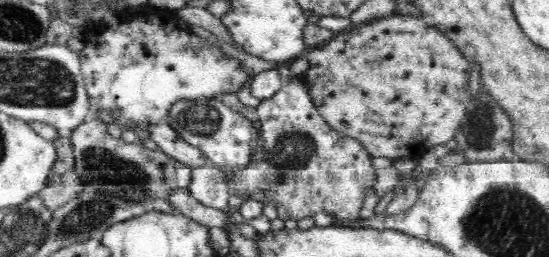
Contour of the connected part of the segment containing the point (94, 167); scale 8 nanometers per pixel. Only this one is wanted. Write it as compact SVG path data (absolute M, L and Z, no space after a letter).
M95 118L87 120L73 131L72 149L75 158L75 174L83 178L83 184L95 186L105 195L134 201L149 202L150 199L167 200L176 188L188 188L192 169L161 150L151 151L142 145L125 143L123 139L112 138L107 125Z

